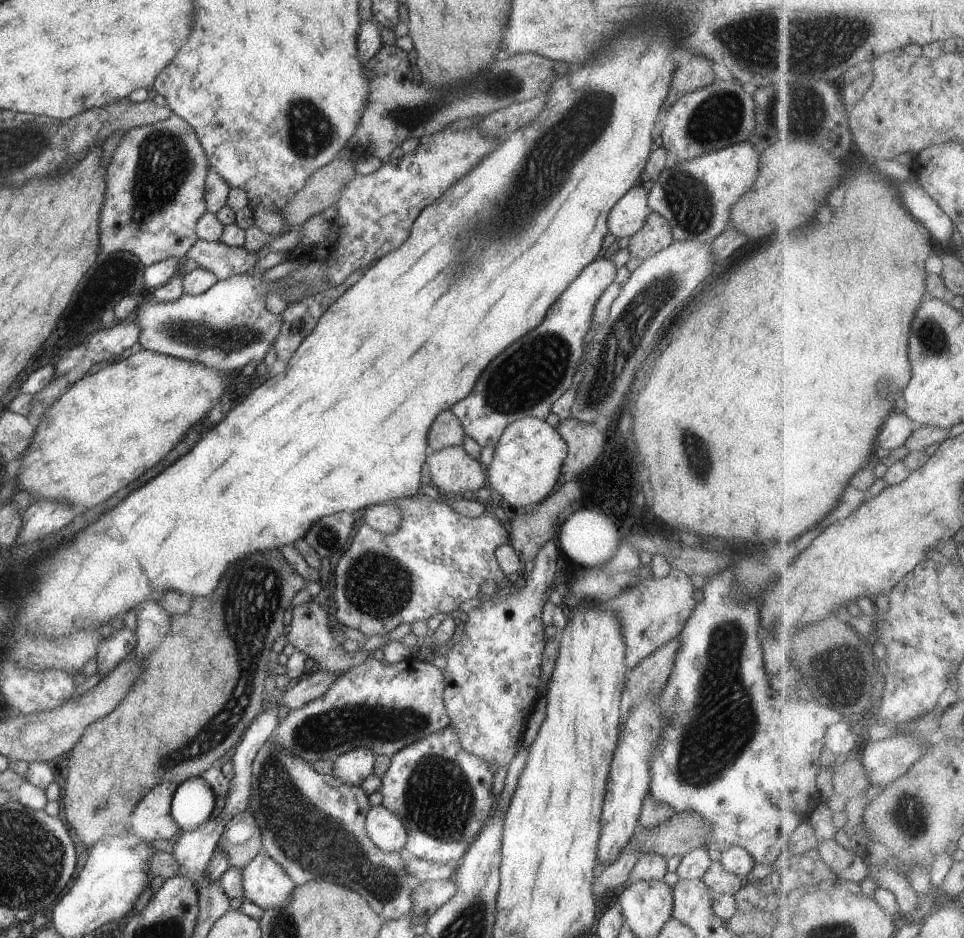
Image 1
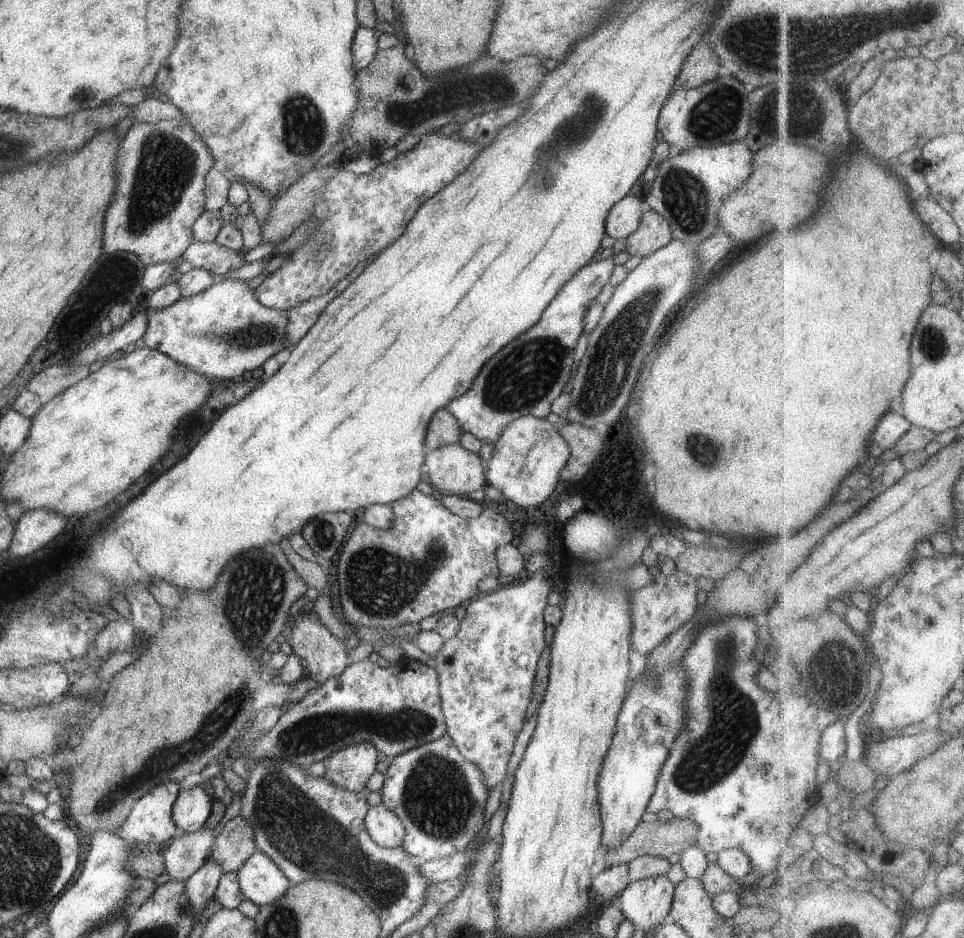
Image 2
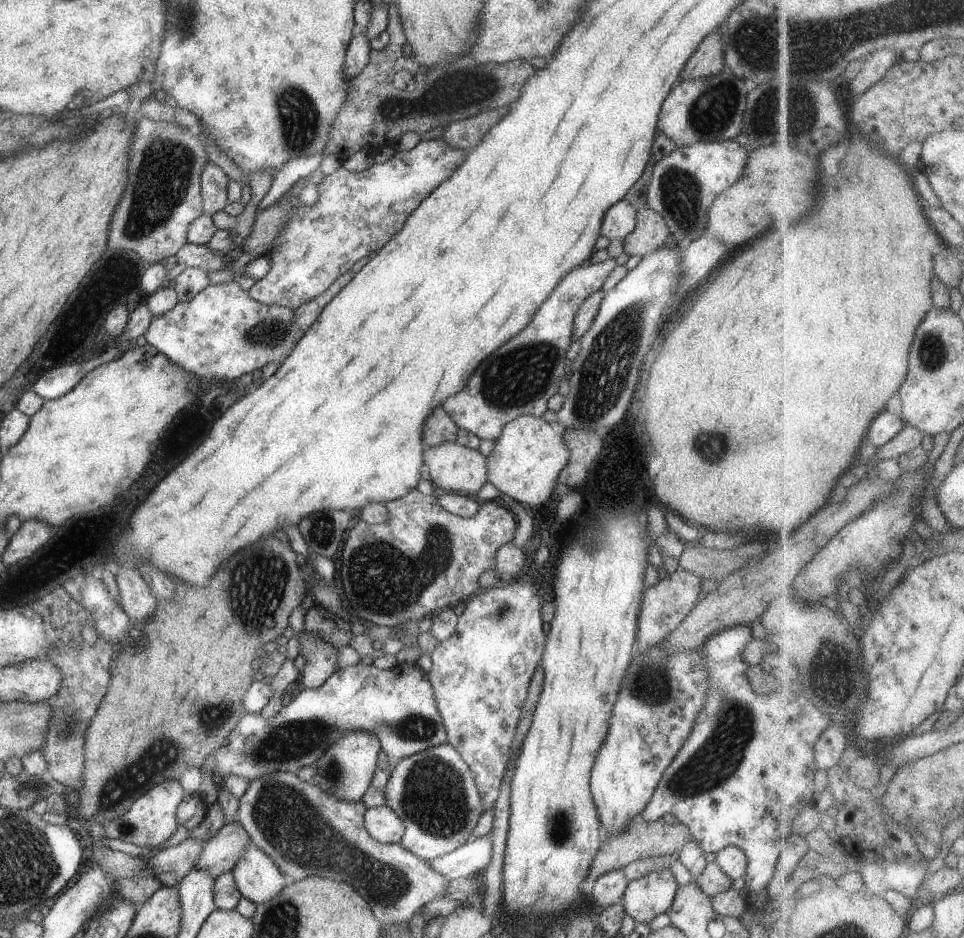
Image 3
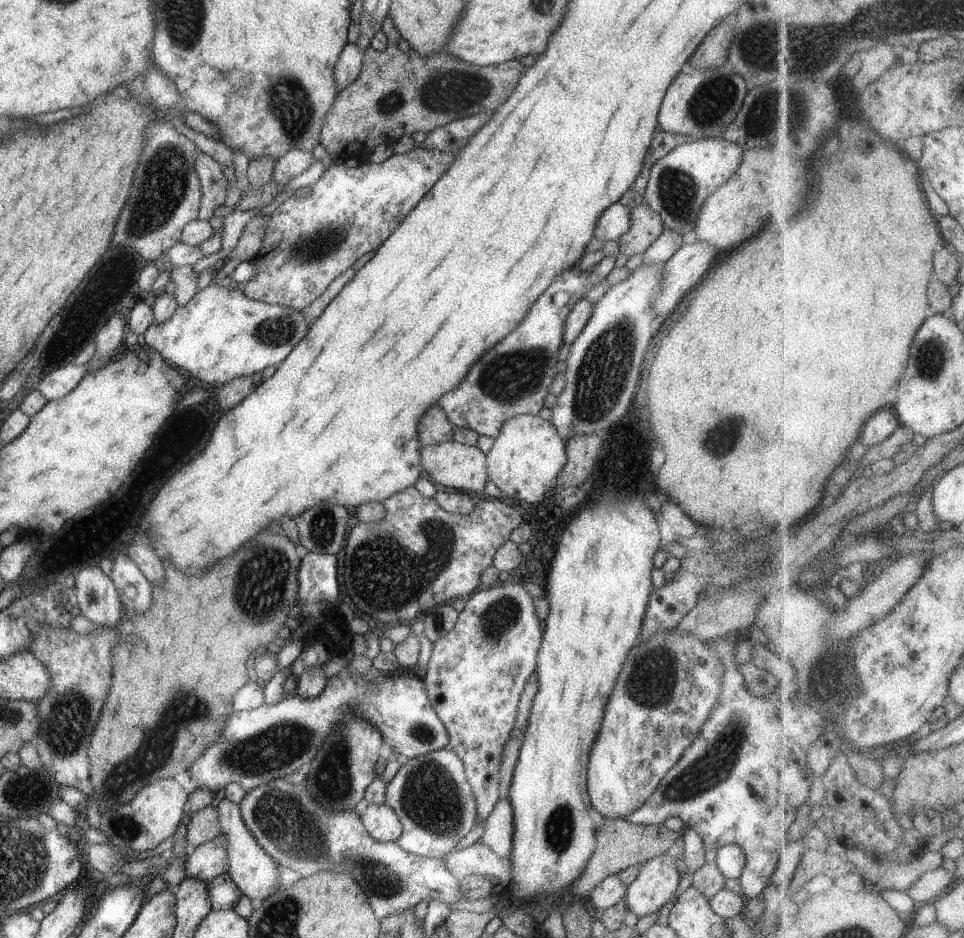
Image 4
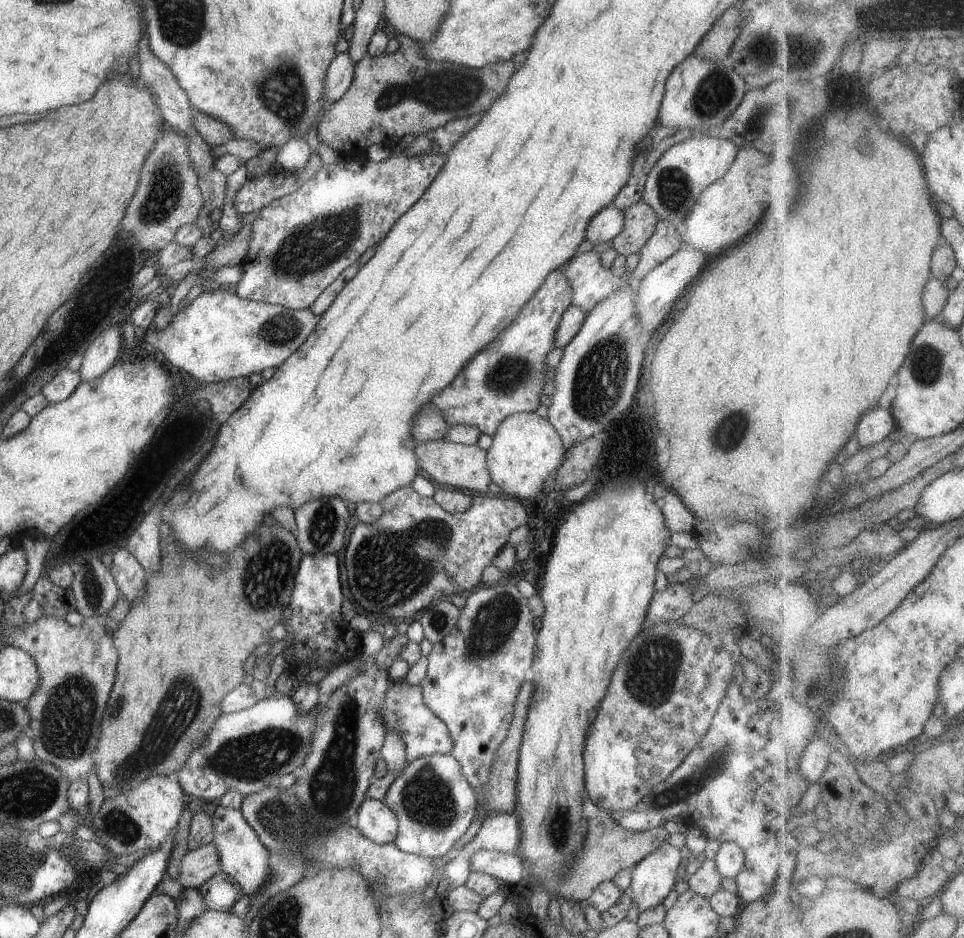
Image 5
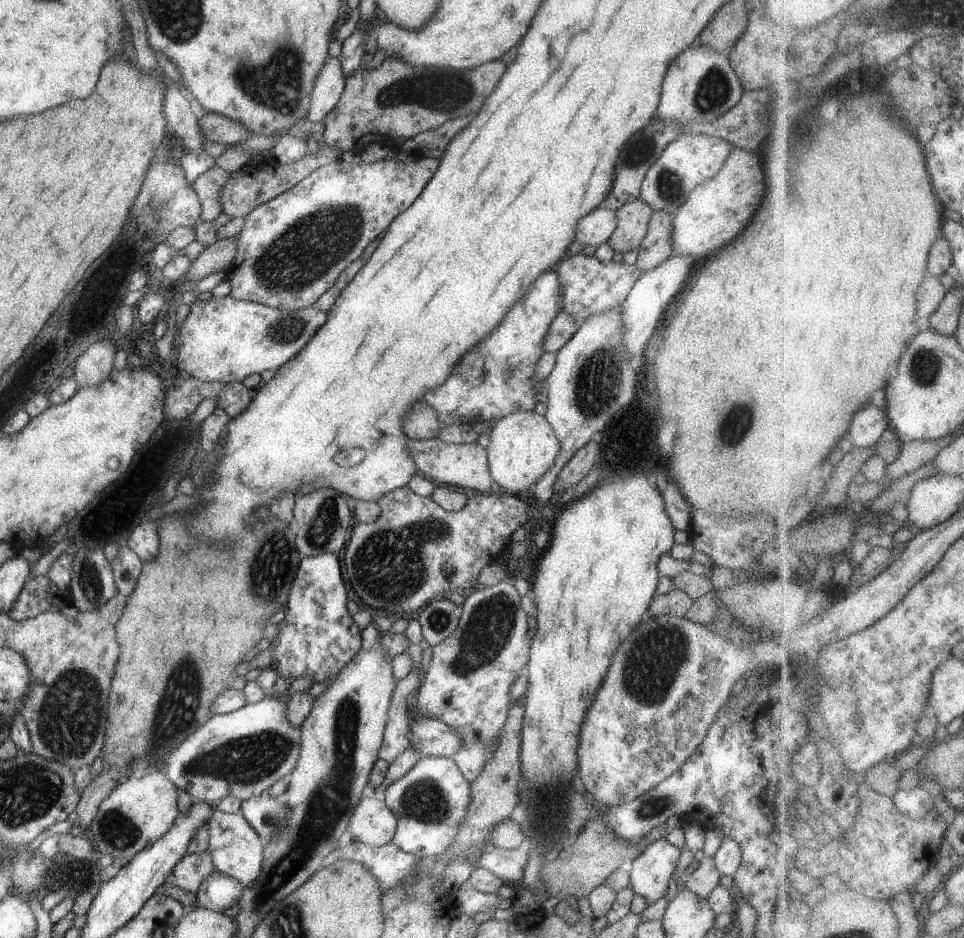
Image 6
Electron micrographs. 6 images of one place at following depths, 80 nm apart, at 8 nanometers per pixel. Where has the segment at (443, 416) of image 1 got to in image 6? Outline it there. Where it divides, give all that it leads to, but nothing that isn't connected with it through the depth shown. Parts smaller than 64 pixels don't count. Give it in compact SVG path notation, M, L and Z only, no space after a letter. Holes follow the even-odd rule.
M424 400L414 403L403 418L403 429L409 439L436 439L445 425L439 419L437 410Z

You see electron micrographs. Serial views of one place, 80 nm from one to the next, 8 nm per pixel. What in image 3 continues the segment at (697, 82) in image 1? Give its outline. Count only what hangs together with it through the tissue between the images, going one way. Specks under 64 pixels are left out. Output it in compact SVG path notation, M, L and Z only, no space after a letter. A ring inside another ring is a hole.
M710 34L686 62L681 80L708 78L722 72L725 66L722 46L724 46L724 40L720 40L718 34Z

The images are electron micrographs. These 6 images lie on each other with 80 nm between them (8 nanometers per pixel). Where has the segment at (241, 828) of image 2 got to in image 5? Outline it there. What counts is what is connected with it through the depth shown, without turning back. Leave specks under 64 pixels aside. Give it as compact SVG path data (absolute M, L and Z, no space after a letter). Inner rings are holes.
M214 843L189 850L182 858L177 881L184 889L199 889L221 871L219 854Z

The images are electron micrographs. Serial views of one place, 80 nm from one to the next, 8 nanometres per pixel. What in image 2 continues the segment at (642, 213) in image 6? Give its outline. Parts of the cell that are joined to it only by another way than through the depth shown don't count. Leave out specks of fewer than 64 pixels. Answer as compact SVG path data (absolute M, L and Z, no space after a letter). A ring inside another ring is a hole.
M646 208L640 227L628 236L625 252L630 256L644 259L656 250L667 246L672 240L670 224L658 212Z

